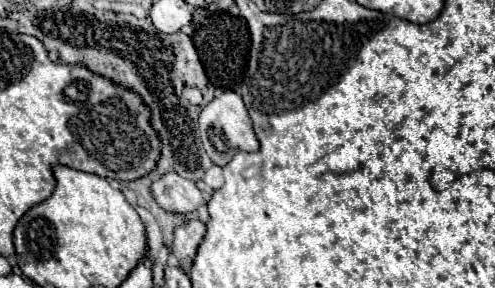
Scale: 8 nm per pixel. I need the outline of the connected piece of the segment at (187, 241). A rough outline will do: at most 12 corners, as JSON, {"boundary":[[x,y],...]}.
{"boundary":[[186,220],[174,230],[172,252],[182,270],[190,270],[204,222]]}

